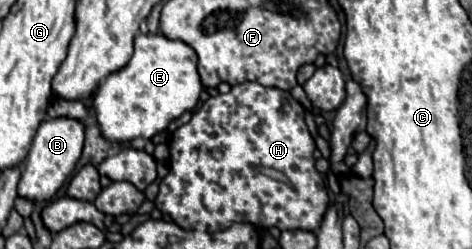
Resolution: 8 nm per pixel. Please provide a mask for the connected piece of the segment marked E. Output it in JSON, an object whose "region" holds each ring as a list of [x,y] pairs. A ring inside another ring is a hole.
{"region":[[[137,35],[133,57],[115,75],[109,75],[97,89],[93,111],[101,135],[111,143],[127,143],[135,137],[153,137],[161,133],[181,113],[191,111],[203,91],[195,51],[185,43],[163,39],[159,35]]]}

